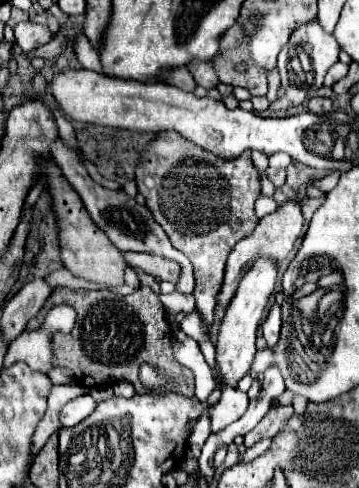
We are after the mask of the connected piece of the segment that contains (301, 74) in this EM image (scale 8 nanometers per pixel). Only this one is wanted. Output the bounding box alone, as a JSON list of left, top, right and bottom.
[271,21,339,109]

